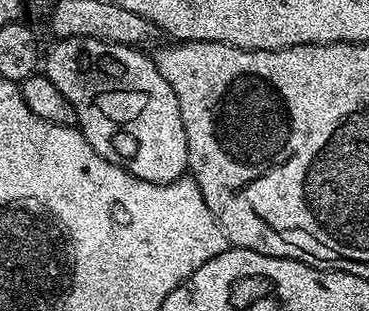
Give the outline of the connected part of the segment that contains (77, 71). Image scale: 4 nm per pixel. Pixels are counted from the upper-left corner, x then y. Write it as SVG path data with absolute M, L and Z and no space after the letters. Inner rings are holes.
M88 36L57 38L53 43L42 59L43 74L60 90L62 97L74 105L80 132L86 141L90 141L94 153L142 181L172 183L181 178L188 171L188 146L186 129L182 125L182 109L178 109L178 97L174 97L170 81L158 73L155 62L149 56L147 59L143 50Z

